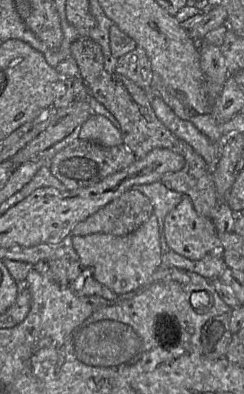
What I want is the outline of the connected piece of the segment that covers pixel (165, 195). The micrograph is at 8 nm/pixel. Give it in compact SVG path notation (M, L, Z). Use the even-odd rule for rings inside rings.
M162 182L136 185L132 189L147 196L153 206L153 214L157 217L159 234L164 236L164 221L166 215L181 201L183 194L168 189Z

